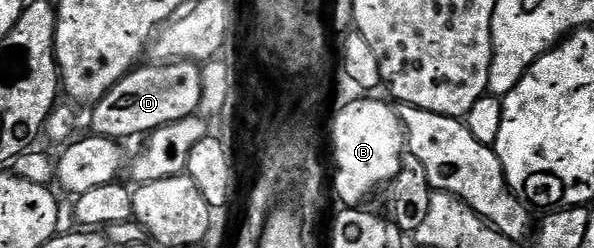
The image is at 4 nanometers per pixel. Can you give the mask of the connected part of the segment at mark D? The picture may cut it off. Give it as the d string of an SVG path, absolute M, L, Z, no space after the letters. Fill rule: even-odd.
M197 63L147 65L133 68L123 80L114 84L114 88L110 88L103 100L91 107L93 135L117 140L136 138L139 134L147 136L166 124L191 118L199 111L204 74Z

